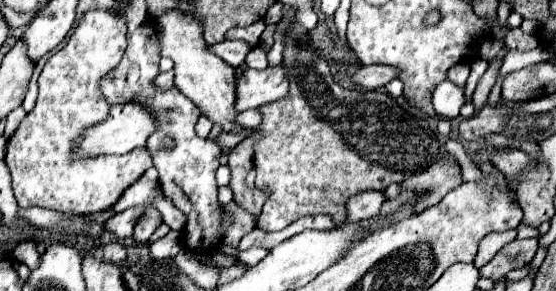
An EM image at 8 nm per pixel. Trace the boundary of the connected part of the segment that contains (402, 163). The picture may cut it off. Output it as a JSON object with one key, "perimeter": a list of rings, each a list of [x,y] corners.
{"perimeter":[[[291,23],[285,37],[283,61],[289,67],[291,87],[289,95],[259,107],[263,113],[263,141],[255,145],[255,165],[257,165],[257,187],[271,187],[271,197],[263,205],[257,227],[263,231],[279,231],[289,223],[305,217],[325,213],[333,223],[343,225],[347,221],[347,199],[367,189],[385,189],[391,181],[405,181],[405,177],[421,175],[427,165],[439,155],[441,143],[437,133],[429,127],[427,119],[411,115],[395,103],[393,97],[379,91],[355,91],[345,89],[335,83],[329,73],[329,63],[317,57],[307,43],[307,29]]]}

